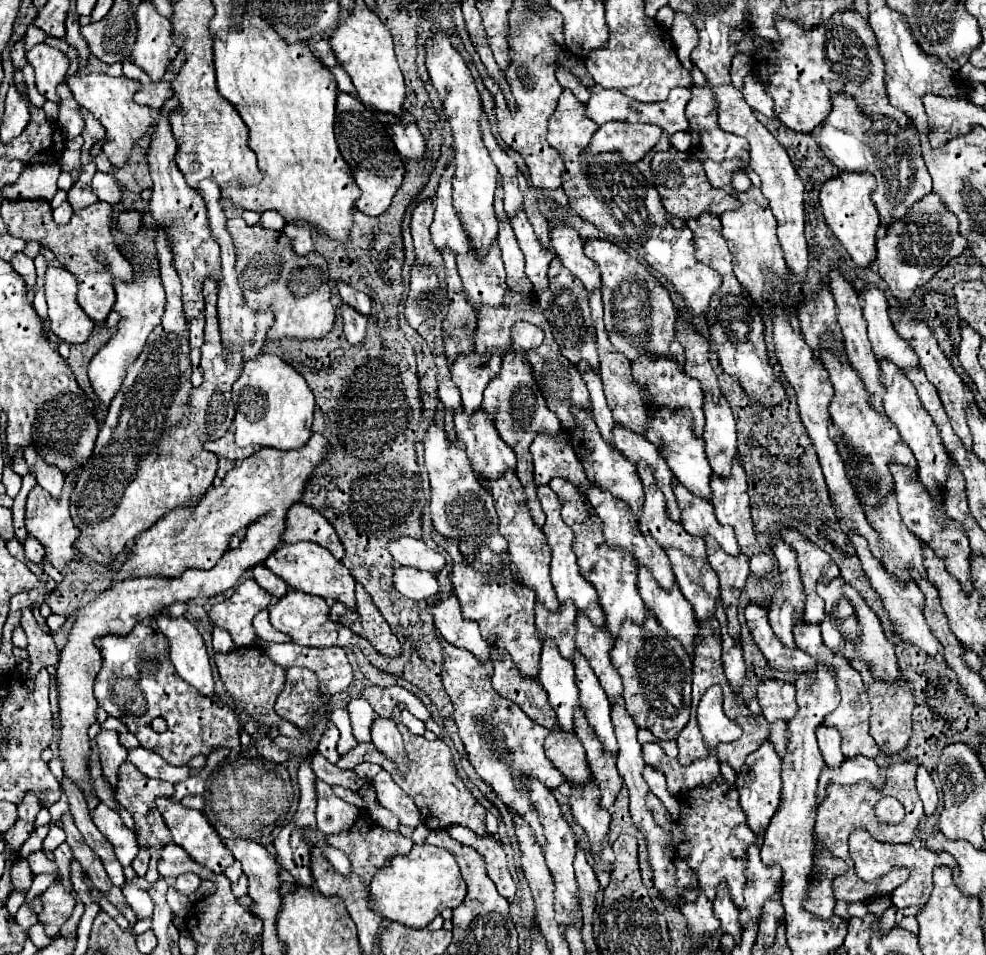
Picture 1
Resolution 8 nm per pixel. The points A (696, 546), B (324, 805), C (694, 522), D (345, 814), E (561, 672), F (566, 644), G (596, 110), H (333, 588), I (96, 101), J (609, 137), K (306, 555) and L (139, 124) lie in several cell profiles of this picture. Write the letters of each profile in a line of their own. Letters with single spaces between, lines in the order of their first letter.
A
B D
C
E
F
G
H K
I L
J

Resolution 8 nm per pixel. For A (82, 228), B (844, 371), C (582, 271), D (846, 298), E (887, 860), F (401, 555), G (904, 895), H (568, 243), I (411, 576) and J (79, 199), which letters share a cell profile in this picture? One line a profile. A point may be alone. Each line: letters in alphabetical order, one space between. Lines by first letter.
A
B
C H
D
E G
F
I
J

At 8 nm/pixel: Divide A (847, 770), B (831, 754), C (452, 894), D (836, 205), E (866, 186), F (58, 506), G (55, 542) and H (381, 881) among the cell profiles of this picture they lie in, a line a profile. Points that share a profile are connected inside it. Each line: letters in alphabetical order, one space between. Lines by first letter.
A
B
C H
D E
F G

